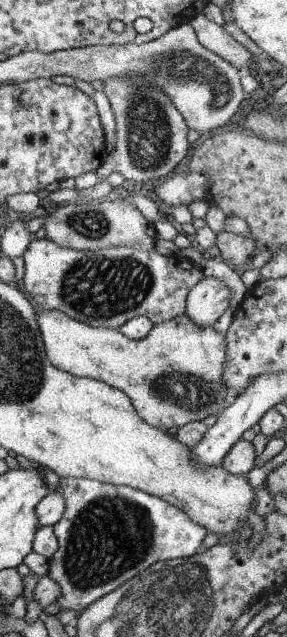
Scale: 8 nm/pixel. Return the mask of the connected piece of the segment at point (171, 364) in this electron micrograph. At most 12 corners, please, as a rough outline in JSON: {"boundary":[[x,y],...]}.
{"boundary":[[35,307],[45,357],[150,427],[218,415],[224,337],[185,314],[142,339]]}

